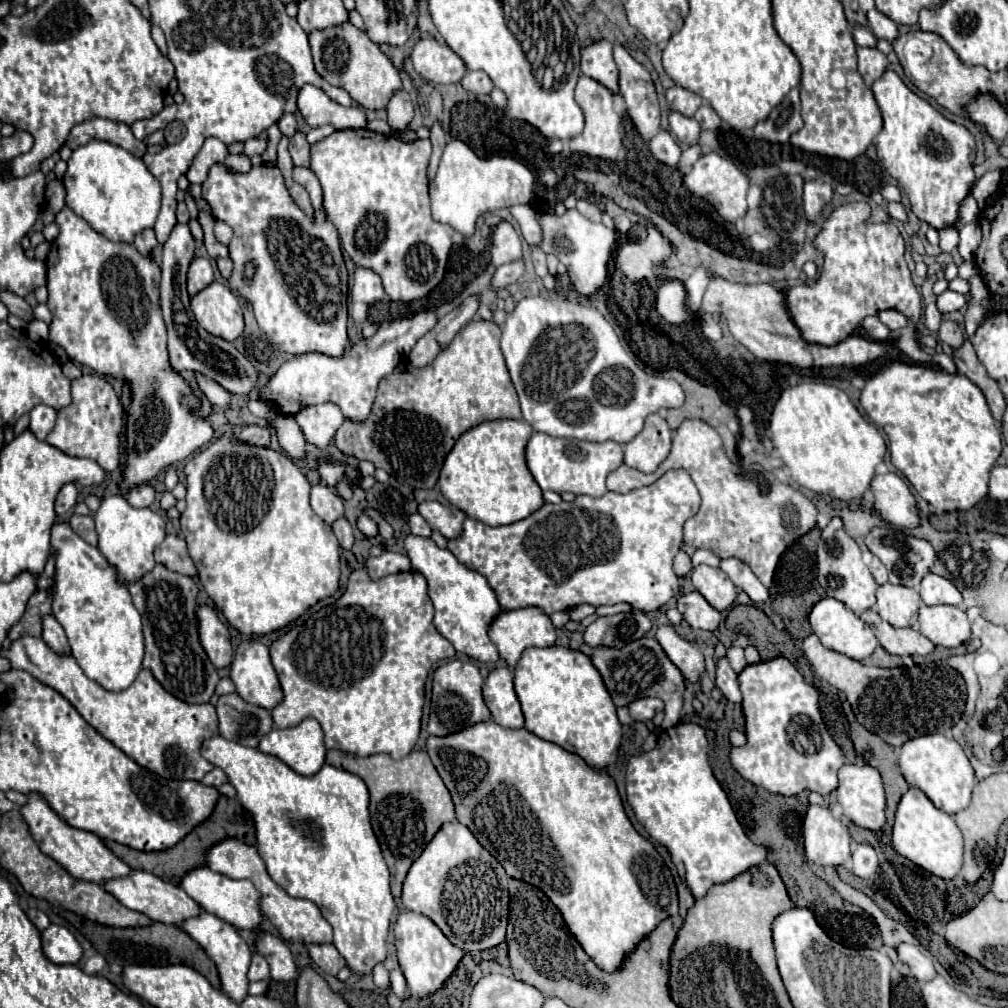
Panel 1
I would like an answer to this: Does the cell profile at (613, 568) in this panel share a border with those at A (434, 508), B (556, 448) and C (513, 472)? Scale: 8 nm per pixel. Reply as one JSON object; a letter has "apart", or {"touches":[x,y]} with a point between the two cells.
{"A":{"touches":[459,530]},"B":{"touches":[592,495]},"C":{"touches":[507,523]}}

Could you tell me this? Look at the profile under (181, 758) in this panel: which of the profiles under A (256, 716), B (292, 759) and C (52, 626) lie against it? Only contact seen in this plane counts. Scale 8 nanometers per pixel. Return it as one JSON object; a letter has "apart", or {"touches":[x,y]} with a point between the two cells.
{"A":{"touches":[217,720]},"B":"apart","C":{"touches":[52,648]}}

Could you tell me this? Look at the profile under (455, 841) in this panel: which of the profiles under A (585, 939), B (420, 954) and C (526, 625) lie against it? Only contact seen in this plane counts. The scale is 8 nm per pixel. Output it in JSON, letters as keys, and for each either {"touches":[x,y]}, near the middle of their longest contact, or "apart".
{"A":{"touches":[482,846]},"B":{"touches":[436,925]},"C":"apart"}

